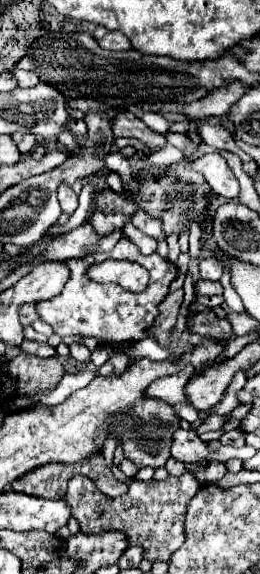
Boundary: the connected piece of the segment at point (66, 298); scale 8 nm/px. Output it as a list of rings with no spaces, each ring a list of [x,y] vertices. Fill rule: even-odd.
[[[123,237],[119,241],[119,247],[115,247],[111,251],[111,257],[93,255],[93,257],[85,257],[85,259],[69,259],[67,265],[71,269],[69,281],[65,283],[65,287],[59,295],[55,295],[53,299],[49,299],[45,303],[35,305],[37,315],[45,323],[49,323],[59,337],[65,337],[65,335],[95,337],[99,343],[103,343],[103,347],[107,347],[107,345],[113,347],[115,343],[137,343],[145,337],[151,337],[147,333],[147,329],[151,329],[155,317],[159,315],[157,307],[167,297],[169,285],[179,273],[173,263],[169,263],[167,259],[161,259],[157,253],[153,253],[149,257],[141,255],[137,245],[133,245],[127,237]],[[105,259],[125,259],[125,261],[133,261],[133,263],[139,263],[141,267],[145,267],[151,273],[147,289],[141,293],[129,293],[121,285],[111,285],[111,283],[103,285],[103,283],[91,281],[87,277],[87,269]]]

